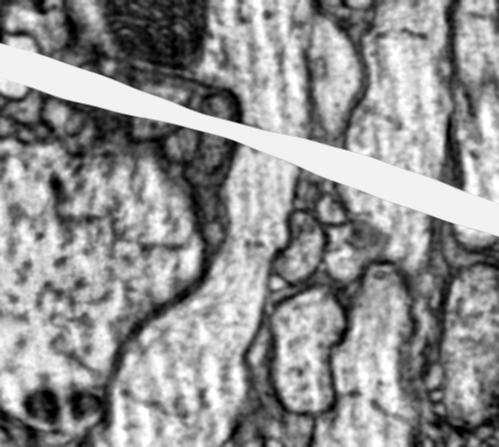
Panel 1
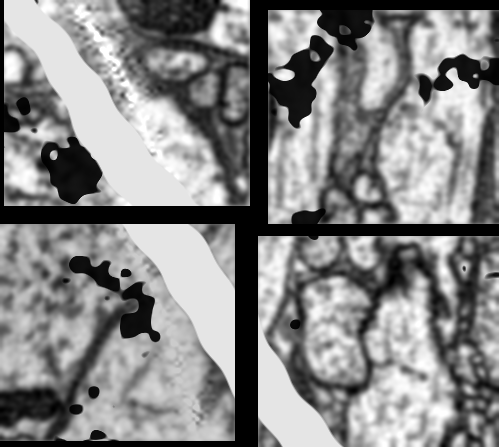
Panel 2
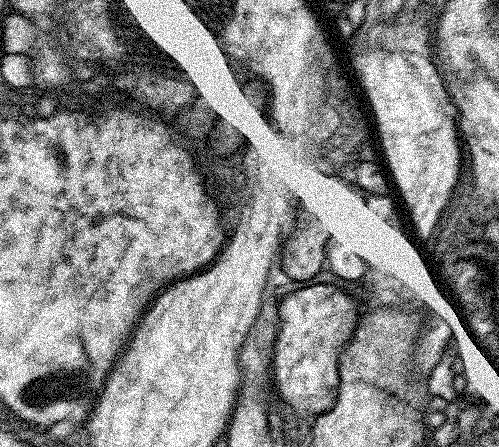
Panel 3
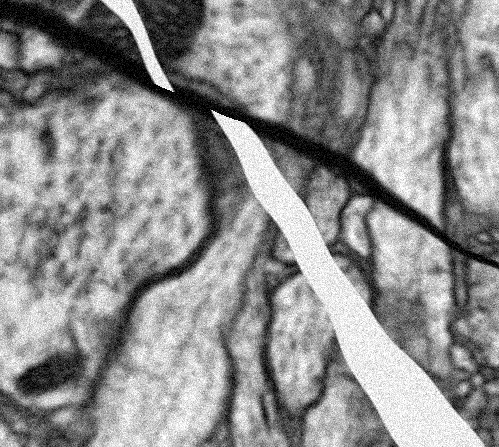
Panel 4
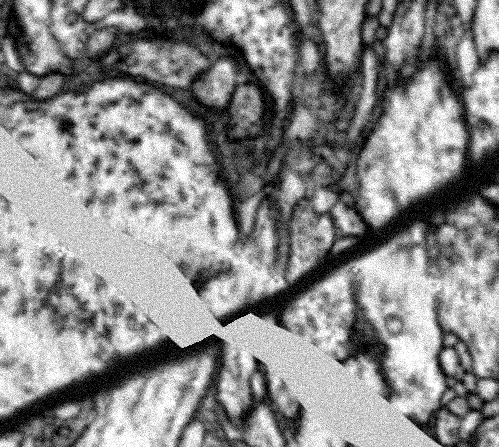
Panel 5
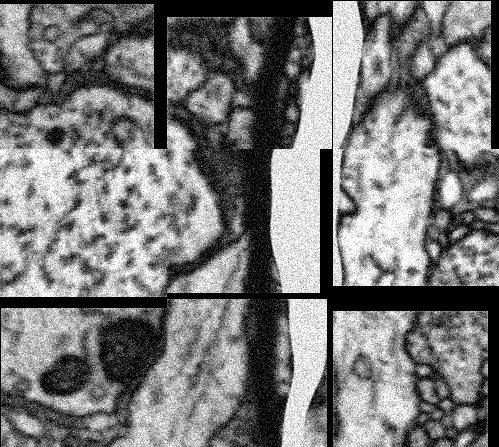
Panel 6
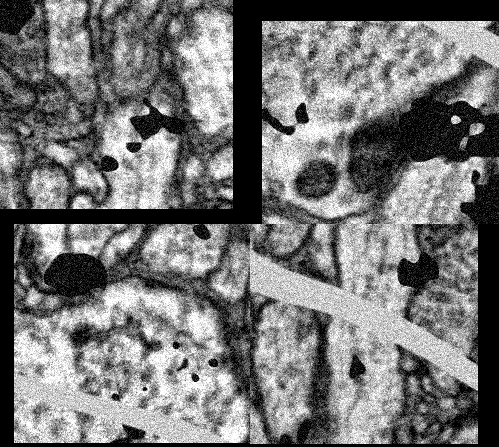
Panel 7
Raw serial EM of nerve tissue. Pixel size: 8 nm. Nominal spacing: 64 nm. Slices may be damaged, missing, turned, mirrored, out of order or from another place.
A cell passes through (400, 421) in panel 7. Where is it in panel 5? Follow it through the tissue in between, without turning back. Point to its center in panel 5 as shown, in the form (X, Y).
(448, 433)

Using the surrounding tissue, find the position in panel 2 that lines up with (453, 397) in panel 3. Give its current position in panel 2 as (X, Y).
(480, 383)

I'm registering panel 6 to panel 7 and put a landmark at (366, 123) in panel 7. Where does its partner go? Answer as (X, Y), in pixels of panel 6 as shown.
(114, 318)

